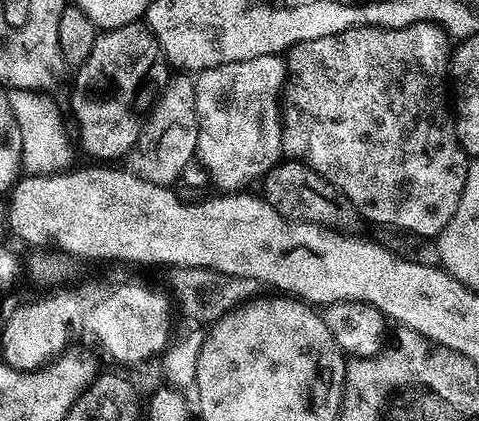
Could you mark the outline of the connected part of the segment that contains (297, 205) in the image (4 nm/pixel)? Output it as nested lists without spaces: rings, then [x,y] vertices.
[[[282,160],[267,171],[263,179],[265,201],[275,208],[284,218],[291,222],[310,222],[316,226],[325,226],[328,230],[338,232],[353,232],[359,222],[357,207],[343,196],[327,180],[323,180],[317,173],[305,165],[304,162]]]

